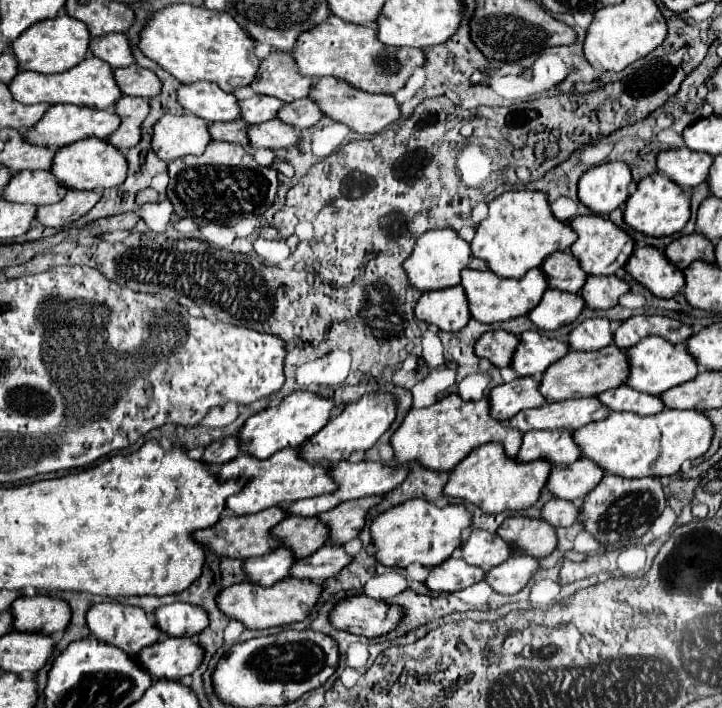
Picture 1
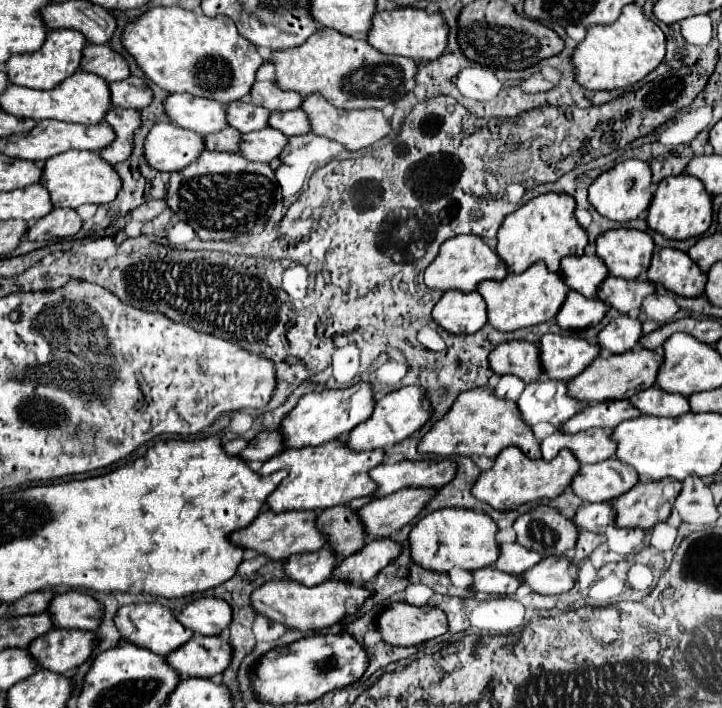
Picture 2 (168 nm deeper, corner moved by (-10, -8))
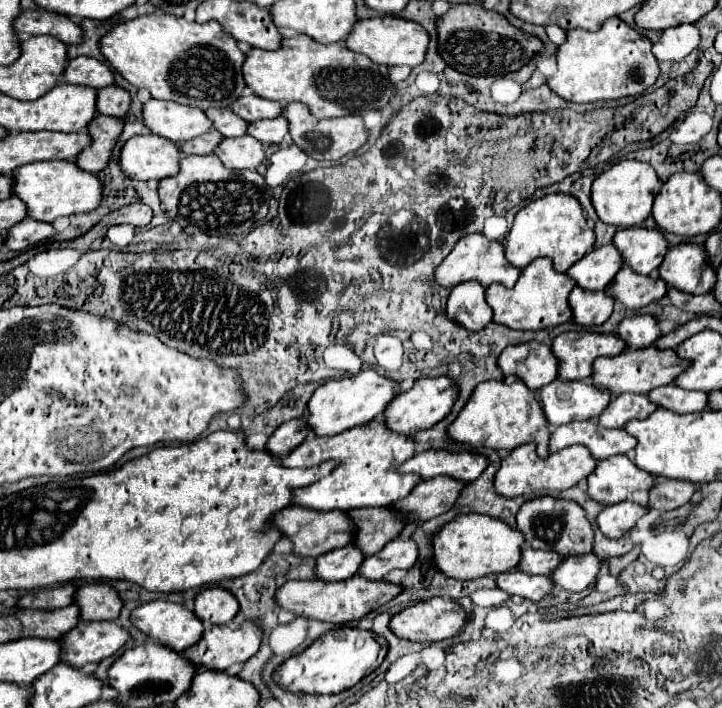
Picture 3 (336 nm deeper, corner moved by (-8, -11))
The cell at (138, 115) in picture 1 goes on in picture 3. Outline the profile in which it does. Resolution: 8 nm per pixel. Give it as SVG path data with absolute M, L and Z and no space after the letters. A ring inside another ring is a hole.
M97 115L93 123L89 123L87 127L89 135L93 137L93 143L75 157L75 163L89 173L103 171L111 159L111 151L117 139L123 133L123 127L125 127L125 121L121 117Z

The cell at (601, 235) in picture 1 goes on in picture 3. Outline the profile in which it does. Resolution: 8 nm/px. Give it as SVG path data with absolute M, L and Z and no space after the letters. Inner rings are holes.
M621 229L613 237L613 245L623 257L623 263L639 275L649 275L665 257L667 241L657 229Z

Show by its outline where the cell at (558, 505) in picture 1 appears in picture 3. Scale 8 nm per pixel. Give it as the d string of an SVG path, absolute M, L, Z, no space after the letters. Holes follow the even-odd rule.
M621 501L615 505L607 505L599 515L597 515L597 527L601 533L609 539L619 539L623 537L641 515L647 513L647 507L635 505L631 501Z

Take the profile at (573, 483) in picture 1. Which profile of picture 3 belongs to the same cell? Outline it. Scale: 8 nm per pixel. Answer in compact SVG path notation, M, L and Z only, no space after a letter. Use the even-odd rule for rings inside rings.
M617 455L617 457L609 457L597 463L595 471L587 477L587 495L601 505L613 505L613 503L625 501L633 491L649 489L651 485L653 485L653 475L635 467L627 455Z

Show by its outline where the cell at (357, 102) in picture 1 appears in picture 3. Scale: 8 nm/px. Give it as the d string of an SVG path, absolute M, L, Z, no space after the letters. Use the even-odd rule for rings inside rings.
M289 103L283 109L283 117L289 121L289 133L293 143L301 147L309 157L319 161L337 161L347 153L359 151L369 139L369 131L363 125L363 119L359 115L347 115L337 119L317 119L311 113L311 109L305 107L303 103Z

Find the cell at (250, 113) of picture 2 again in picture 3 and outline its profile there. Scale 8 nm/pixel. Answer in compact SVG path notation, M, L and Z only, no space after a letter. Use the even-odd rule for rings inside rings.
M229 107L227 109L213 109L213 111L205 111L209 115L209 119L213 119L215 129L223 135L223 137L241 137L247 133L249 121L241 119L239 115L235 115Z

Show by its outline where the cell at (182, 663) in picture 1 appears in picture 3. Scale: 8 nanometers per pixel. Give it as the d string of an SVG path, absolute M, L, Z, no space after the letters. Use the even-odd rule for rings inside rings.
M239 623L239 627L211 627L203 633L201 641L183 651L183 655L199 665L213 671L225 671L235 663L245 663L249 655L257 653L261 635L253 623Z

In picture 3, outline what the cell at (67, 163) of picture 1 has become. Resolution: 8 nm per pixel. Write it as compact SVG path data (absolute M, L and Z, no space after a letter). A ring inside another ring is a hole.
M41 161L29 163L13 171L15 189L19 199L27 205L27 213L39 221L53 221L61 215L87 213L99 207L103 199L103 183L95 173L83 171L75 161Z

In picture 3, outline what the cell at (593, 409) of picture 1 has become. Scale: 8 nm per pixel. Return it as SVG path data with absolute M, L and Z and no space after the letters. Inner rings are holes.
M619 395L597 417L597 425L623 427L631 419L649 417L653 411L655 411L655 407L645 399L645 395Z

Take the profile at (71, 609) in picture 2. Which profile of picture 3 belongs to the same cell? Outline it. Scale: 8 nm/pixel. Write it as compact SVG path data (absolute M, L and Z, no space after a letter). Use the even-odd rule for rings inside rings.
M91 583L75 591L73 605L79 607L83 621L113 621L117 619L123 601L107 583Z

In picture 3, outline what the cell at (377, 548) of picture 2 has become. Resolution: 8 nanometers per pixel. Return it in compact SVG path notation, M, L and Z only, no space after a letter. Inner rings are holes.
M393 539L377 555L365 557L357 575L365 579L381 579L391 569L409 569L417 561L417 545L413 539Z

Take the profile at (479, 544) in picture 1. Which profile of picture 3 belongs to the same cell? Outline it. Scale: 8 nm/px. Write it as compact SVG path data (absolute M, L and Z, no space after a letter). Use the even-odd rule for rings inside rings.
M523 545L517 569L529 575L549 575L549 571L553 571L553 567L557 567L561 559L563 557L555 551L539 551Z

